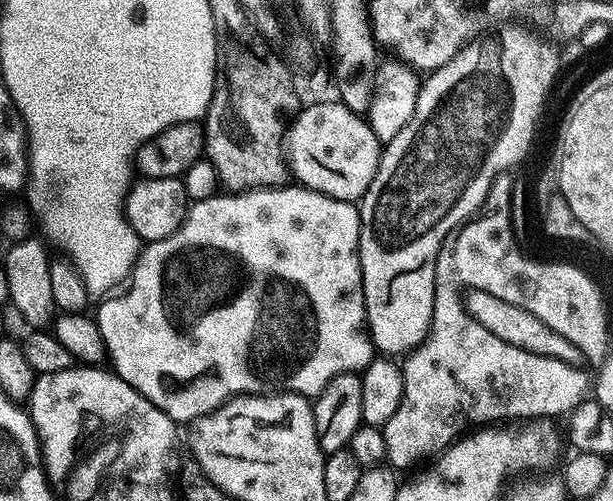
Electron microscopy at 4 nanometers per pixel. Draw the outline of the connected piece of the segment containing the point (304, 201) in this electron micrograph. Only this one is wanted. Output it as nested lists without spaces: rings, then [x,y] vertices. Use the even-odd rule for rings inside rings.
[[[290,183],[280,189],[251,189],[249,193],[215,195],[189,206],[186,220],[171,237],[149,242],[139,252],[138,264],[125,286],[123,297],[110,295],[96,312],[98,330],[106,344],[106,355],[113,372],[144,399],[158,404],[175,423],[189,423],[213,409],[219,409],[232,395],[260,395],[265,391],[300,393],[307,399],[317,398],[322,388],[336,375],[358,373],[370,366],[376,356],[367,332],[366,304],[362,290],[362,268],[358,258],[360,227],[364,223],[359,206],[352,201],[332,199],[314,189]]]

